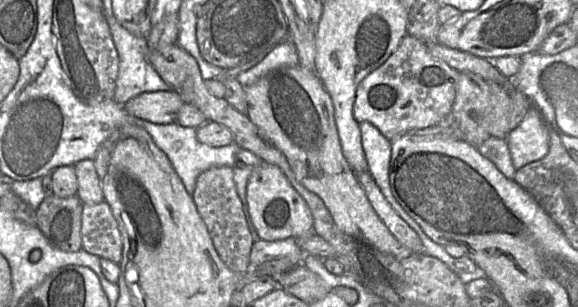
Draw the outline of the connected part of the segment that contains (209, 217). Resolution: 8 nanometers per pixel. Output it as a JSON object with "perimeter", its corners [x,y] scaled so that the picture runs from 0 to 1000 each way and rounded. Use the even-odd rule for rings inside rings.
{"perimeter":[[[372,541],[349,560],[330,635],[353,720],[369,798],[388,860],[412,893],[434,879],[431,834],[439,792],[419,681],[403,583],[403,544]]]}

